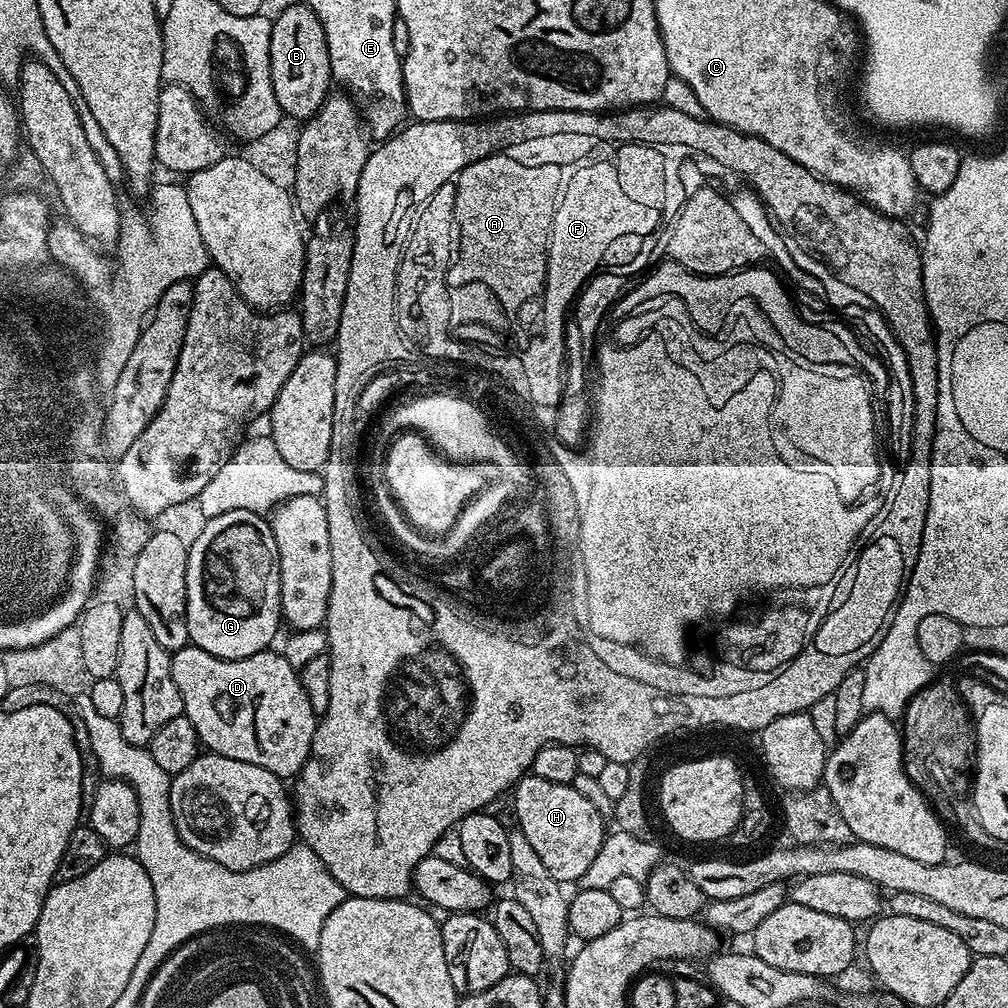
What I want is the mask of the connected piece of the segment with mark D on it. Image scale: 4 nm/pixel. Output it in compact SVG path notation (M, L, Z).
M195 646L180 648L171 653L171 658L174 686L178 686L178 694L182 694L183 715L194 722L194 730L198 730L201 745L211 755L250 762L281 778L300 775L312 749L318 713L310 706L306 690L302 690L300 673L295 663L292 665L286 657L279 656L276 650L259 652L241 660L223 660Z

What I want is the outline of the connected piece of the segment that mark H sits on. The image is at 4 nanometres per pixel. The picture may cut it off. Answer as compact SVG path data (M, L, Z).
M525 774L514 786L516 792L516 820L518 831L526 834L530 846L542 858L546 870L555 880L575 882L590 870L590 862L598 858L606 837L606 819L594 808L589 799L582 797L571 784L546 782Z

